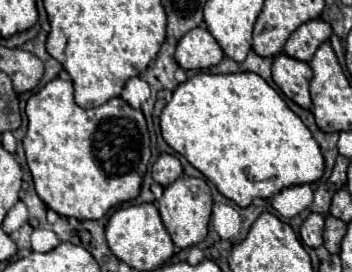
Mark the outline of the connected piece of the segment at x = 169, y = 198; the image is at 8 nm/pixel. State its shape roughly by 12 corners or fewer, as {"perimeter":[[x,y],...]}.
{"perimeter":[[184,175],[158,201],[178,249],[204,241],[211,188]]}

